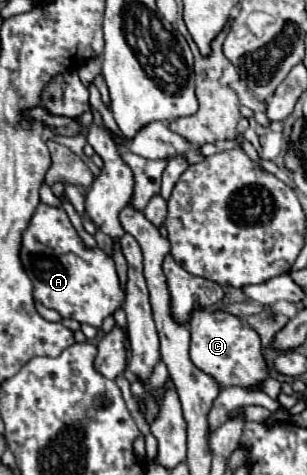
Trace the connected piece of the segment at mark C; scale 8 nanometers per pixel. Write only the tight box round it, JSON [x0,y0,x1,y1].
[189,307,269,391]

